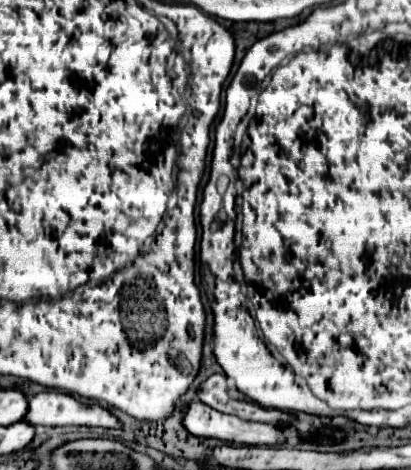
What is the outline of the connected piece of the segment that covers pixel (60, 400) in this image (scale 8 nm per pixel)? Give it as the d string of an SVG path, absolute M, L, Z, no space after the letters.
M44 391L34 395L28 401L28 413L24 417L30 425L100 425L100 427L120 427L118 419L104 407L98 405L82 405L72 395L56 393L56 391Z

